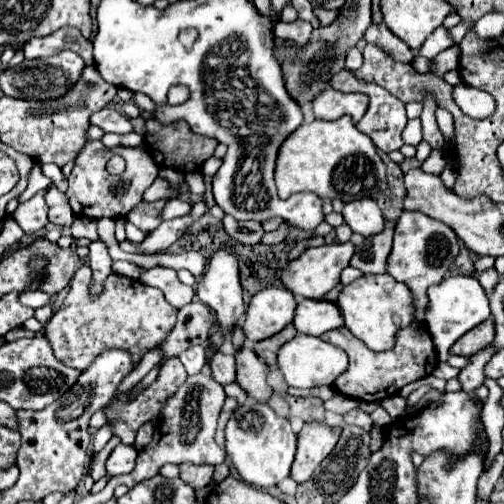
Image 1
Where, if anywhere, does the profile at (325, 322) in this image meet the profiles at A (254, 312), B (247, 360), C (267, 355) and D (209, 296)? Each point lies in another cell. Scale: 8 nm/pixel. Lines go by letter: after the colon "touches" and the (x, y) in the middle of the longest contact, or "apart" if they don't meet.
A: touches (294, 311)
B: apart
C: touches (295, 328)
D: apart

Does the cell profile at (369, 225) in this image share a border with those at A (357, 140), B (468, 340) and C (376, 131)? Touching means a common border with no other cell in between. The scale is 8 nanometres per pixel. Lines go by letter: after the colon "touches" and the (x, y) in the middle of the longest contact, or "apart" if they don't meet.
A: touches (361, 197)
B: apart
C: apart

